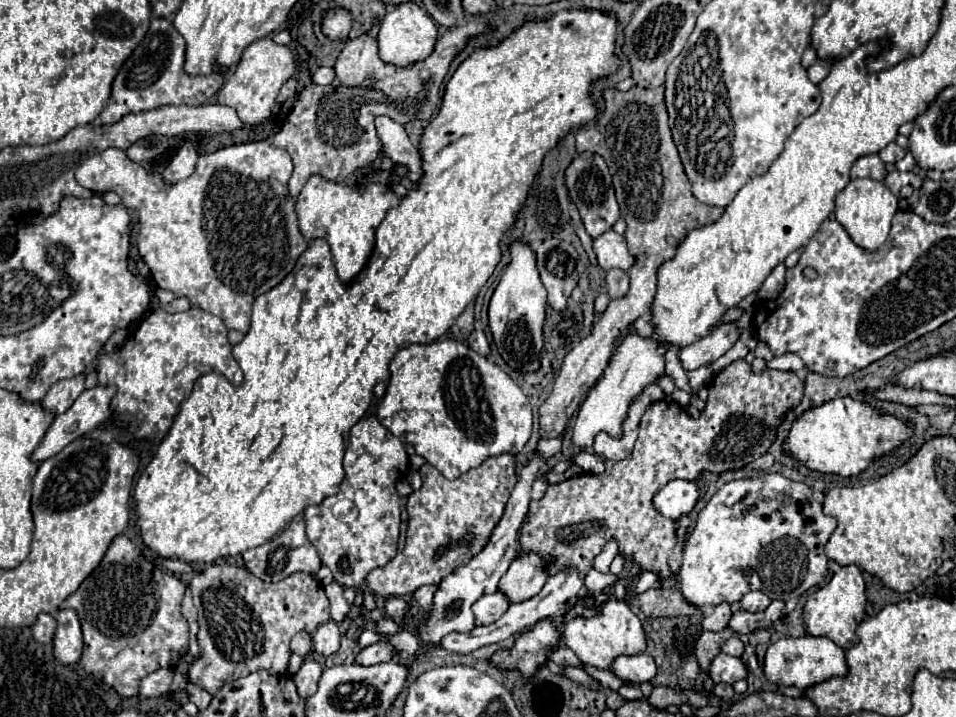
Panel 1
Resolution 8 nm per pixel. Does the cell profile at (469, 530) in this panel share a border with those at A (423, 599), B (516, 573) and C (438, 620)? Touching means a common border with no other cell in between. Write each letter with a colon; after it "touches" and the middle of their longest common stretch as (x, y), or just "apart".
A: touches (421, 586)
B: apart
C: touches (489, 536)

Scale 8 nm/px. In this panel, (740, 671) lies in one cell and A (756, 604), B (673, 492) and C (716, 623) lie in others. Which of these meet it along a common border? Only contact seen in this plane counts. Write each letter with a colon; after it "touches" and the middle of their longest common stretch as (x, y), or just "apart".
A: apart
B: apart
C: apart

